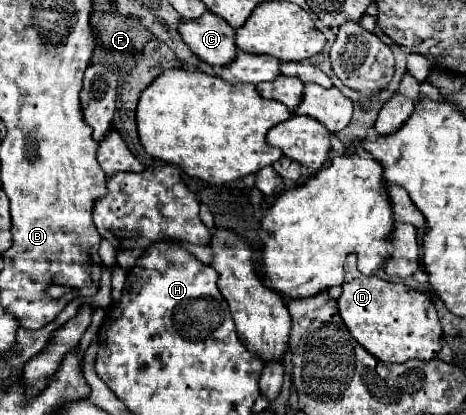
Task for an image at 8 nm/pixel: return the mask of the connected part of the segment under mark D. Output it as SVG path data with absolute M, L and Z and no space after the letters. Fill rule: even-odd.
M352 254L346 258L344 270L346 276L342 284L342 294L338 298L338 310L358 344L362 344L372 356L382 362L436 358L436 354L440 352L442 326L438 322L434 304L424 292L410 290L402 282L386 282L378 276L362 276Z

